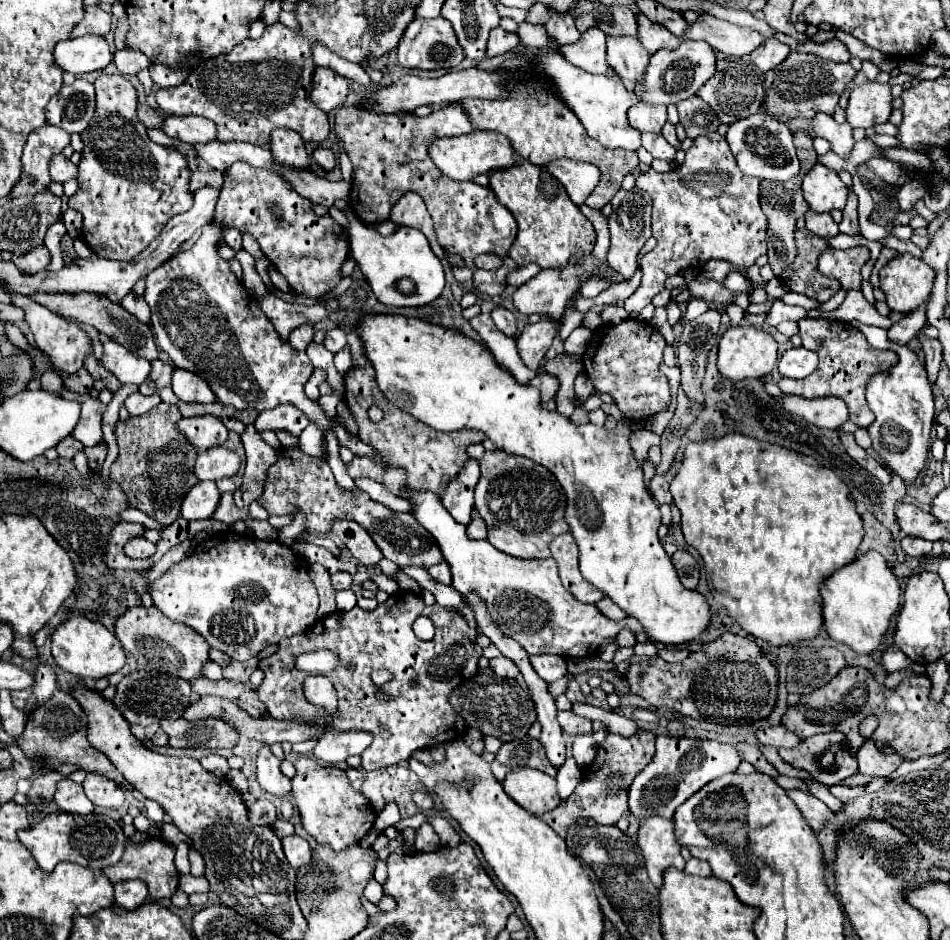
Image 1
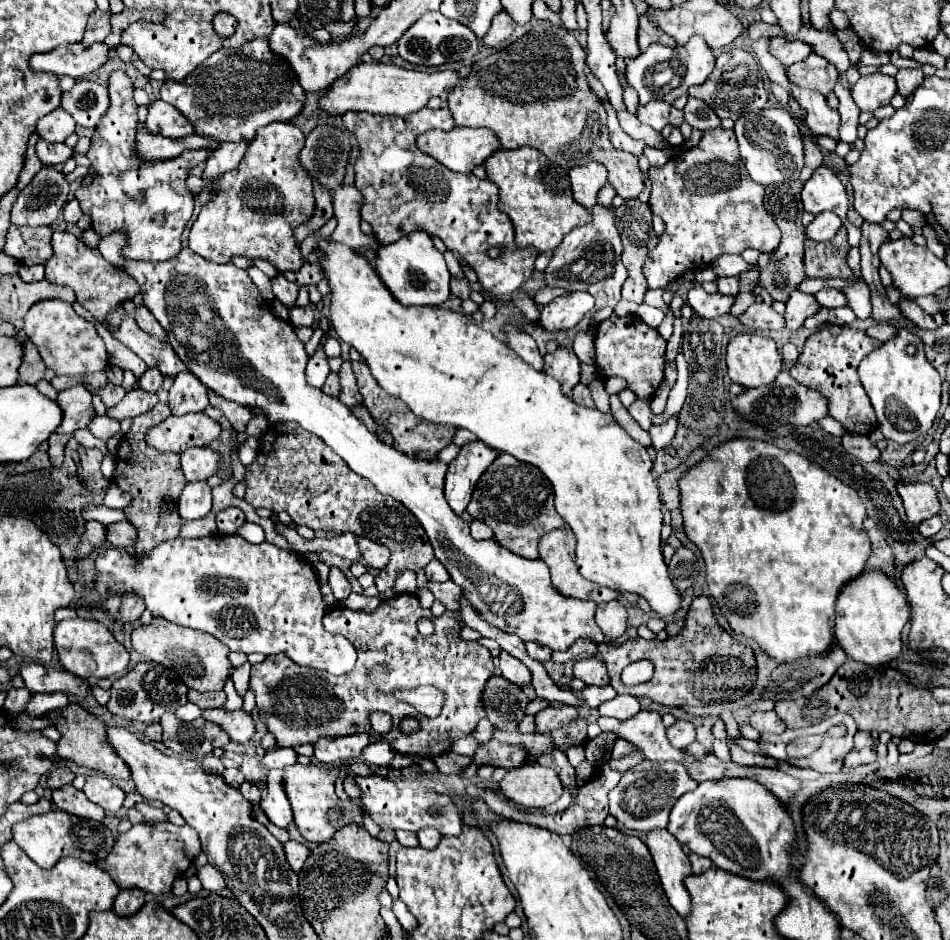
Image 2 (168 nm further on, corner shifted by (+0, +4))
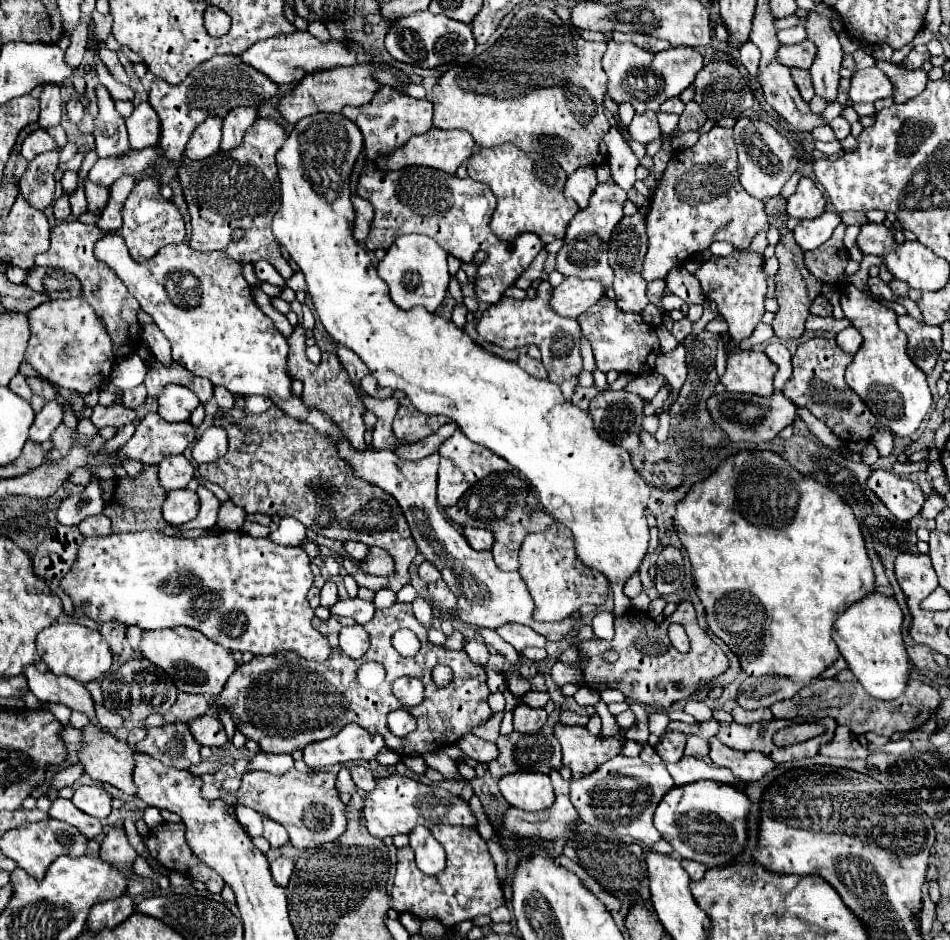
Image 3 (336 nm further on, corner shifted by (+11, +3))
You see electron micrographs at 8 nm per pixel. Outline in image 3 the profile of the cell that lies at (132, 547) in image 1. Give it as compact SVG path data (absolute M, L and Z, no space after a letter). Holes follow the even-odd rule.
M105 515L85 517L77 527L83 535L109 535L111 533L111 521Z

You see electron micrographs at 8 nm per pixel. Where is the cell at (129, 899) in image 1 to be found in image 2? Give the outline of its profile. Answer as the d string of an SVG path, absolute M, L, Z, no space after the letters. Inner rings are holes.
M128 888L128 890L120 890L120 894L114 900L112 910L120 916L130 916L130 914L138 912L142 904L144 904L144 892L136 890L136 888Z

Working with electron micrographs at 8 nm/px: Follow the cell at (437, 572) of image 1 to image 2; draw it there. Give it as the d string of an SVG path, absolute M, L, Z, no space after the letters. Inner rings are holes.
M436 558L424 568L424 572L426 572L426 578L430 582L446 582L446 580L450 580L450 574L444 570L444 566L440 562L436 562Z

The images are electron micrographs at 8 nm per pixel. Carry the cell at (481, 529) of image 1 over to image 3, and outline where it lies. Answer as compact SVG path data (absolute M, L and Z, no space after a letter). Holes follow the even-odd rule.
M465 527L463 529L469 545L477 551L491 551L493 547L493 533L485 531L485 529L475 529L475 527Z

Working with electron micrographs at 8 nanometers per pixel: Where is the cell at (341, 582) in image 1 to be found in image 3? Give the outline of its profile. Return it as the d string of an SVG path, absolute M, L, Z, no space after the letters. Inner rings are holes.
M327 581L325 587L321 589L321 605L323 607L333 607L337 603L337 585L333 581Z

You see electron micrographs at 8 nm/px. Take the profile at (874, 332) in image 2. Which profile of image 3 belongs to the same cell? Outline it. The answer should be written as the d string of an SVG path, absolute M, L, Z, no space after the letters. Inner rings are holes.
M847 327L839 335L835 335L835 343L845 353L851 353L853 355L859 349L859 345L861 345L861 335L859 335L859 331L855 327Z

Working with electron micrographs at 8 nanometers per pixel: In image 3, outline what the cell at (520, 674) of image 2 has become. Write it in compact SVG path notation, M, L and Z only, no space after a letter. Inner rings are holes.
M513 671L513 673L507 677L507 685L509 685L509 691L513 693L515 699L521 699L525 693L531 691L531 683L529 683L529 679L521 677L517 671Z

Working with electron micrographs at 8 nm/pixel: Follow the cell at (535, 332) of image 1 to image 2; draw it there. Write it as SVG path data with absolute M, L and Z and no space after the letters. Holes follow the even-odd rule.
M570 292L568 296L554 298L542 308L538 326L546 332L560 332L574 328L594 308L594 300L588 292Z

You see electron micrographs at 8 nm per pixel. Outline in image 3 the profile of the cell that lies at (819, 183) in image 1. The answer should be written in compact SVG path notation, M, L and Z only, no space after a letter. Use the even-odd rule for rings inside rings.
M801 177L797 191L787 199L787 215L795 219L815 219L825 211L825 197L809 177Z

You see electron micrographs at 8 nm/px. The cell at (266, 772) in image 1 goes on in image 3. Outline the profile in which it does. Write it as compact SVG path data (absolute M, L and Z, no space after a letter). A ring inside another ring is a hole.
M263 819L263 825L265 825L263 837L271 843L271 849L279 849L279 847L283 847L289 841L287 831L285 831L283 825L279 825L279 823L271 821L271 819Z

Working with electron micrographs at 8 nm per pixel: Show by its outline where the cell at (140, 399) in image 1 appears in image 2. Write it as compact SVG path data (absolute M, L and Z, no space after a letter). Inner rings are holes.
M140 388L136 390L130 390L122 400L120 404L108 408L108 416L116 418L116 420L122 420L122 418L134 418L138 414L144 414L148 412L152 406L156 406L158 402L158 396L156 394L148 394Z

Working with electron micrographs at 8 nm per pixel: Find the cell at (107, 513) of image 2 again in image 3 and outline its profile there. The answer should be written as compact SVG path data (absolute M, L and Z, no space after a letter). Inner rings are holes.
M93 479L81 495L67 497L61 501L57 509L57 521L61 525L79 525L85 517L101 513L101 511L103 511L101 489L97 485L97 479Z

